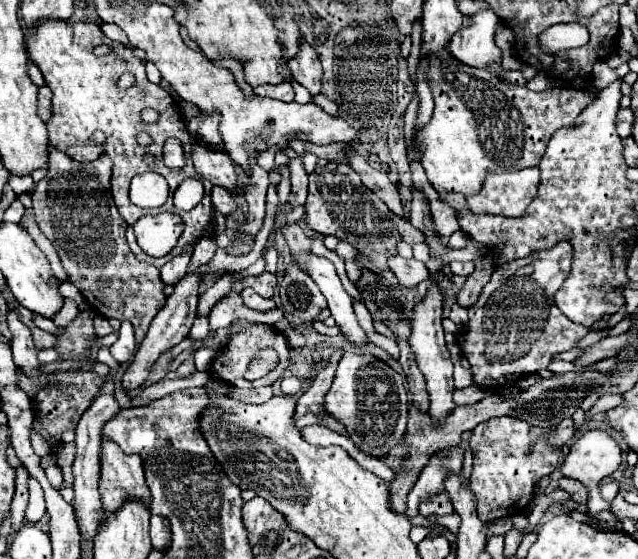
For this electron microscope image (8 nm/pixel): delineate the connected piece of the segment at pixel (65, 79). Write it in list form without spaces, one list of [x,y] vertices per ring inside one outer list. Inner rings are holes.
[[[37,20],[37,24],[33,28],[23,26],[23,36],[25,36],[25,46],[27,46],[29,60],[33,64],[37,64],[37,68],[41,70],[41,74],[45,78],[45,84],[53,92],[53,100],[51,100],[53,114],[45,122],[51,146],[55,146],[57,150],[65,152],[67,156],[71,156],[77,162],[93,162],[93,160],[99,158],[101,152],[105,152],[113,160],[111,194],[113,194],[115,206],[119,208],[119,214],[129,224],[127,242],[129,242],[129,248],[133,250],[133,254],[139,260],[161,268],[175,254],[181,254],[187,244],[195,244],[203,236],[213,236],[215,230],[213,230],[213,224],[209,224],[211,216],[213,216],[213,204],[211,204],[211,188],[213,188],[213,184],[211,182],[207,182],[207,180],[203,182],[205,196],[193,210],[183,212],[183,210],[177,210],[175,204],[173,204],[173,192],[177,190],[177,186],[187,178],[197,178],[199,180],[199,176],[195,176],[195,170],[193,170],[193,164],[191,164],[191,158],[189,158],[191,140],[189,140],[189,132],[185,128],[185,122],[183,122],[181,114],[177,112],[177,102],[159,84],[151,84],[147,80],[145,66],[141,64],[141,60],[139,58],[125,60],[123,56],[127,56],[127,50],[121,44],[111,42],[101,32],[101,28],[97,24],[91,24],[91,22],[77,22],[75,24],[75,22],[69,22],[69,20]],[[99,44],[107,44],[111,48],[111,52],[107,56],[95,56],[93,48],[99,46]],[[123,72],[131,72],[137,78],[137,86],[129,88],[127,94],[117,88],[117,80],[119,80],[119,76]],[[145,106],[153,106],[153,108],[159,110],[159,122],[155,126],[143,126],[141,124],[139,112]],[[95,130],[103,130],[107,134],[107,144],[103,148],[95,146],[93,140],[89,140]],[[143,130],[153,138],[153,142],[149,146],[141,146],[137,142],[137,134],[143,132]],[[167,138],[177,138],[183,144],[185,166],[179,168],[179,170],[171,170],[171,168],[167,168],[163,164],[163,144],[167,142]],[[145,152],[151,152],[151,154],[161,156],[161,158],[157,158],[157,162],[153,166],[147,166],[143,162],[143,154]],[[145,170],[159,172],[169,182],[171,194],[169,194],[167,202],[159,208],[159,212],[179,214],[183,218],[183,226],[185,226],[183,234],[179,236],[177,246],[169,254],[165,254],[161,258],[153,258],[153,256],[145,254],[137,246],[133,230],[131,230],[135,220],[139,220],[145,212],[143,212],[143,208],[137,208],[137,206],[131,204],[131,200],[129,200],[129,182],[131,182],[131,178],[135,174],[145,172]]]

